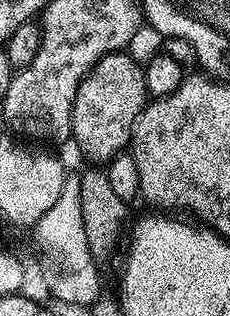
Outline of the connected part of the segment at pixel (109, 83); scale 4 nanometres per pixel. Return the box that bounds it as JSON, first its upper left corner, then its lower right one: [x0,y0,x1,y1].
[71,51,147,163]

